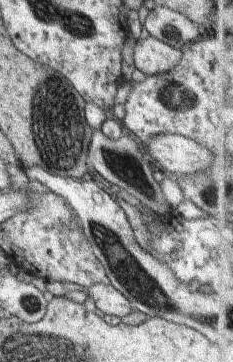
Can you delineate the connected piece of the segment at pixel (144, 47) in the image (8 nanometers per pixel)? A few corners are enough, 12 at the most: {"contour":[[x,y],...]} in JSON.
{"contour":[[137,38],[133,59],[146,76],[174,69],[182,49]]}

